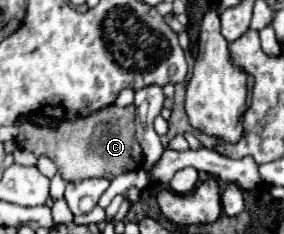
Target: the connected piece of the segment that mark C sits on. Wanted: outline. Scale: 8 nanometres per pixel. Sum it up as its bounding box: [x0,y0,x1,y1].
[16,105,142,183]

